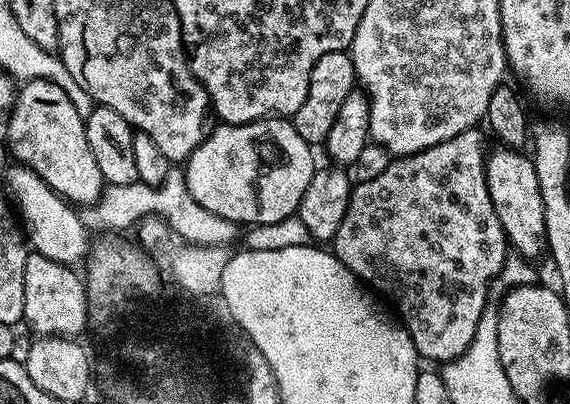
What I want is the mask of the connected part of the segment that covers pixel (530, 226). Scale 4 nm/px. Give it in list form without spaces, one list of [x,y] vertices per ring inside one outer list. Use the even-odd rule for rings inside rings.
[[[496,146],[487,153],[484,169],[486,186],[490,190],[490,202],[494,202],[494,214],[502,222],[504,239],[511,251],[529,262],[535,256],[544,256],[548,239],[546,238],[546,218],[542,214],[542,190],[538,190],[538,170],[531,155],[523,151]]]

